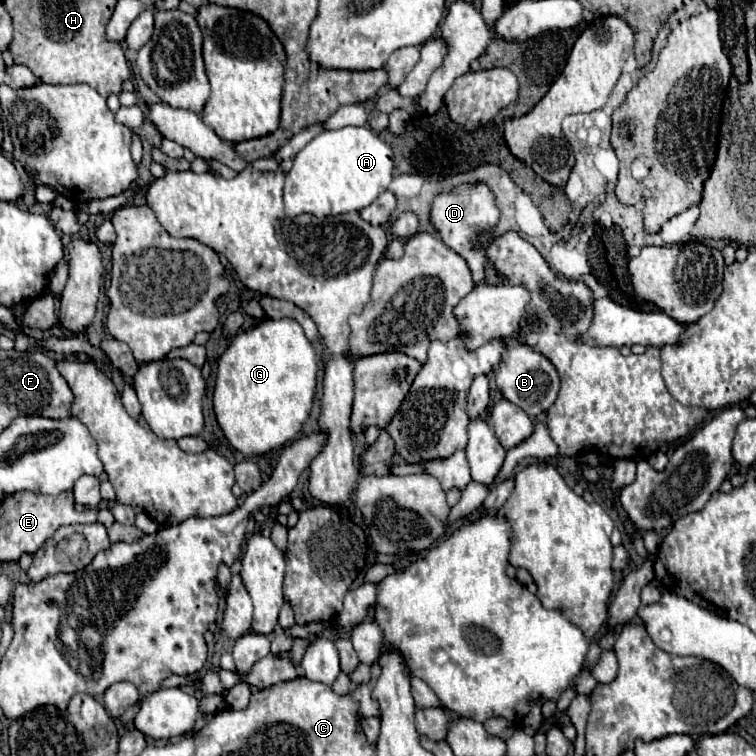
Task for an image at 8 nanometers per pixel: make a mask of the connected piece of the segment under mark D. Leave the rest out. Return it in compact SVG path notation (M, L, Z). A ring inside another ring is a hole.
M484 183L460 185L454 191L436 195L436 199L434 199L432 223L440 231L442 241L452 251L456 251L460 257L466 259L476 283L480 283L484 279L484 267L486 267L484 249L476 249L476 245L474 245L476 243L476 235L478 235L480 229L492 229L498 223L498 217L500 217L500 213L498 213L496 203L494 203L494 193Z

